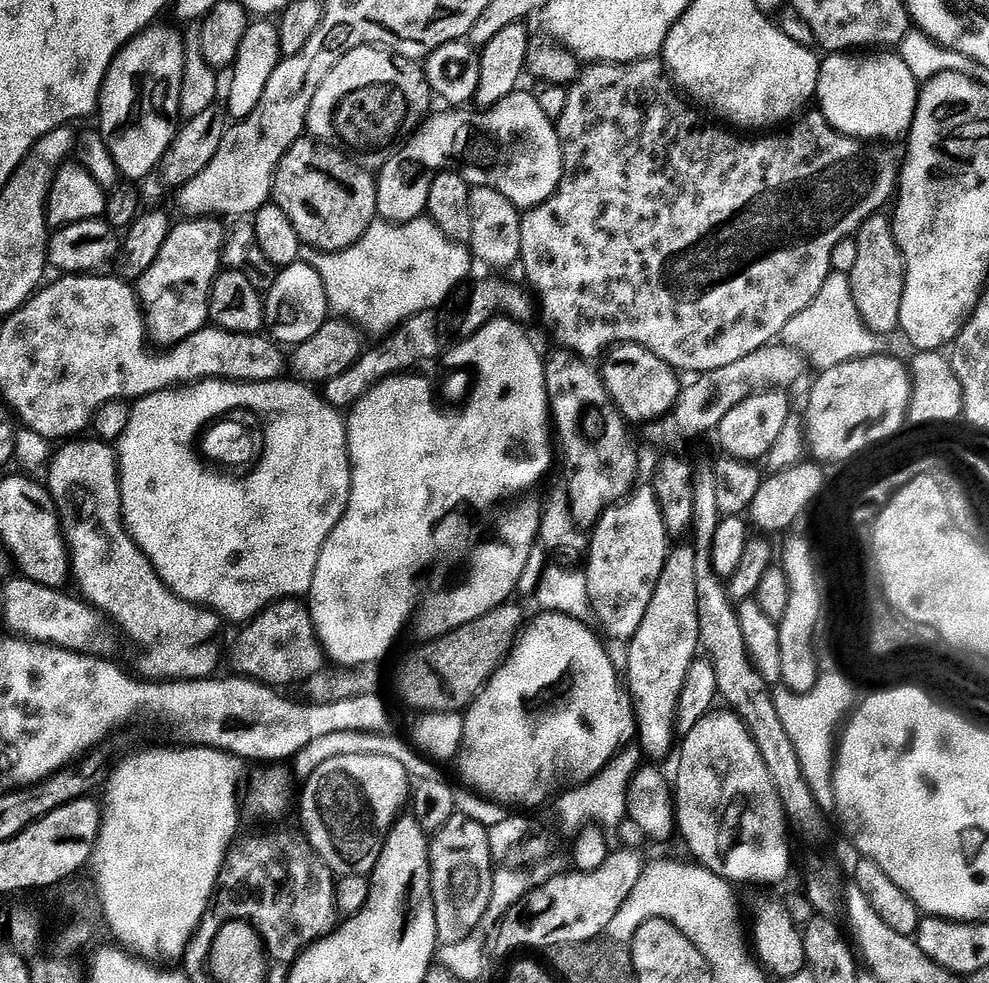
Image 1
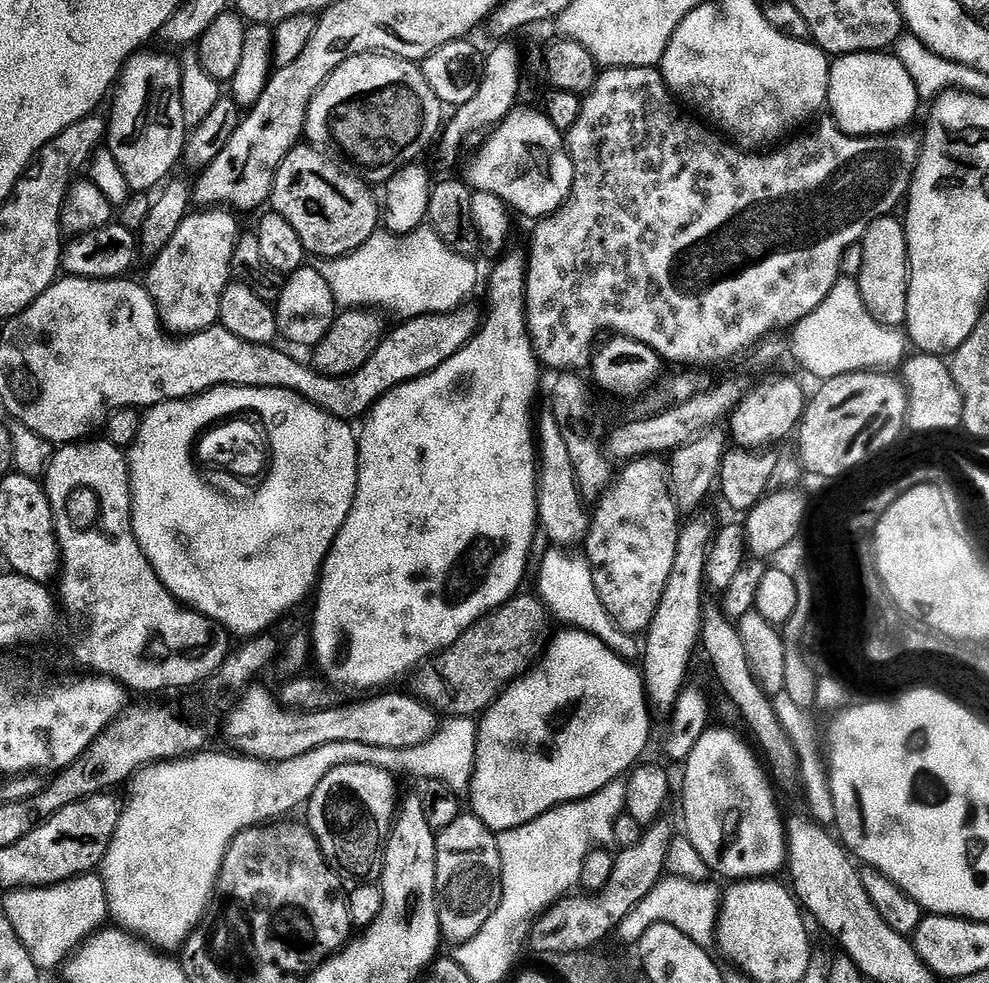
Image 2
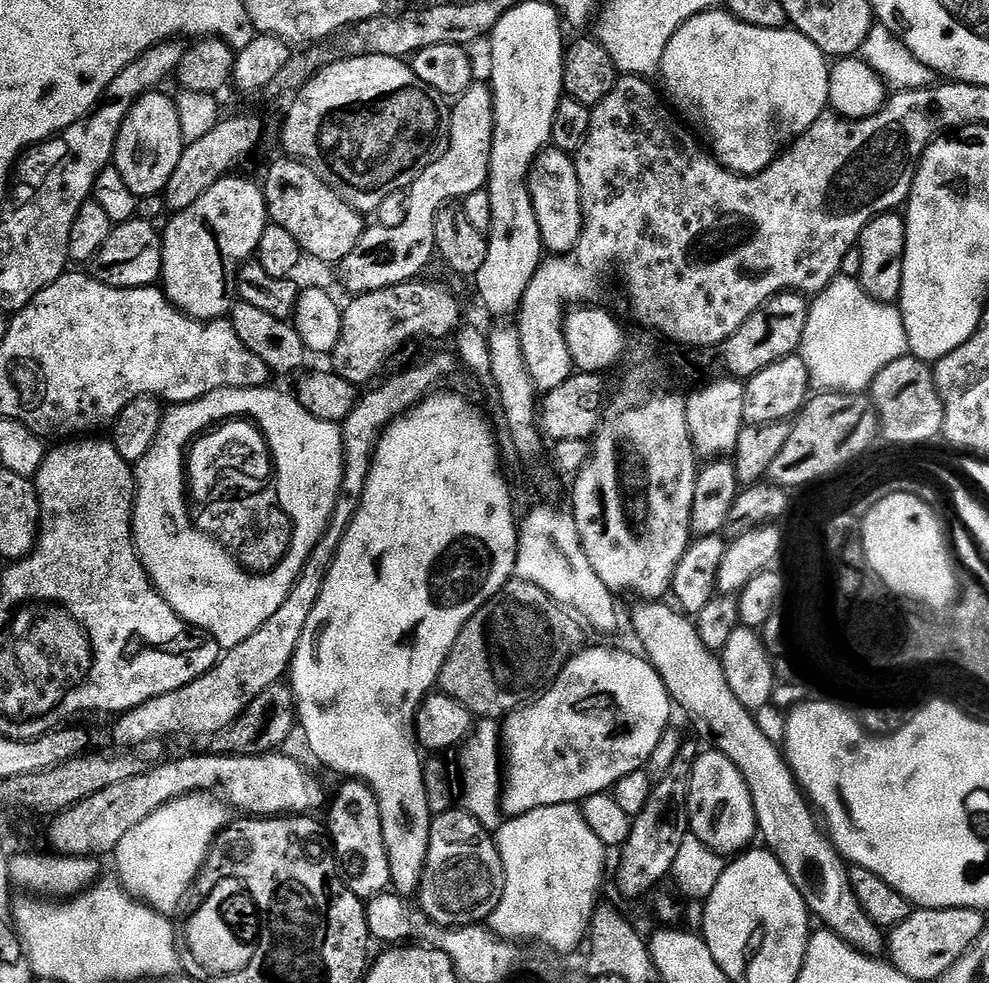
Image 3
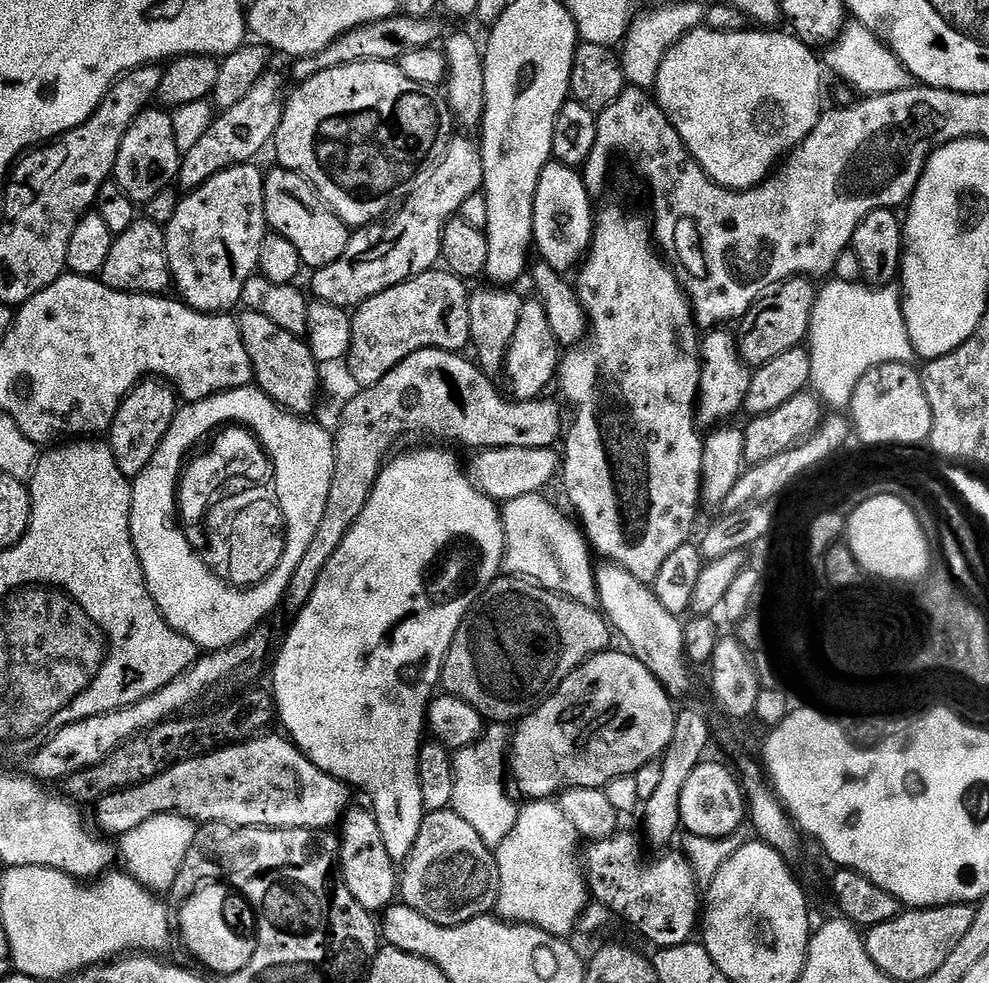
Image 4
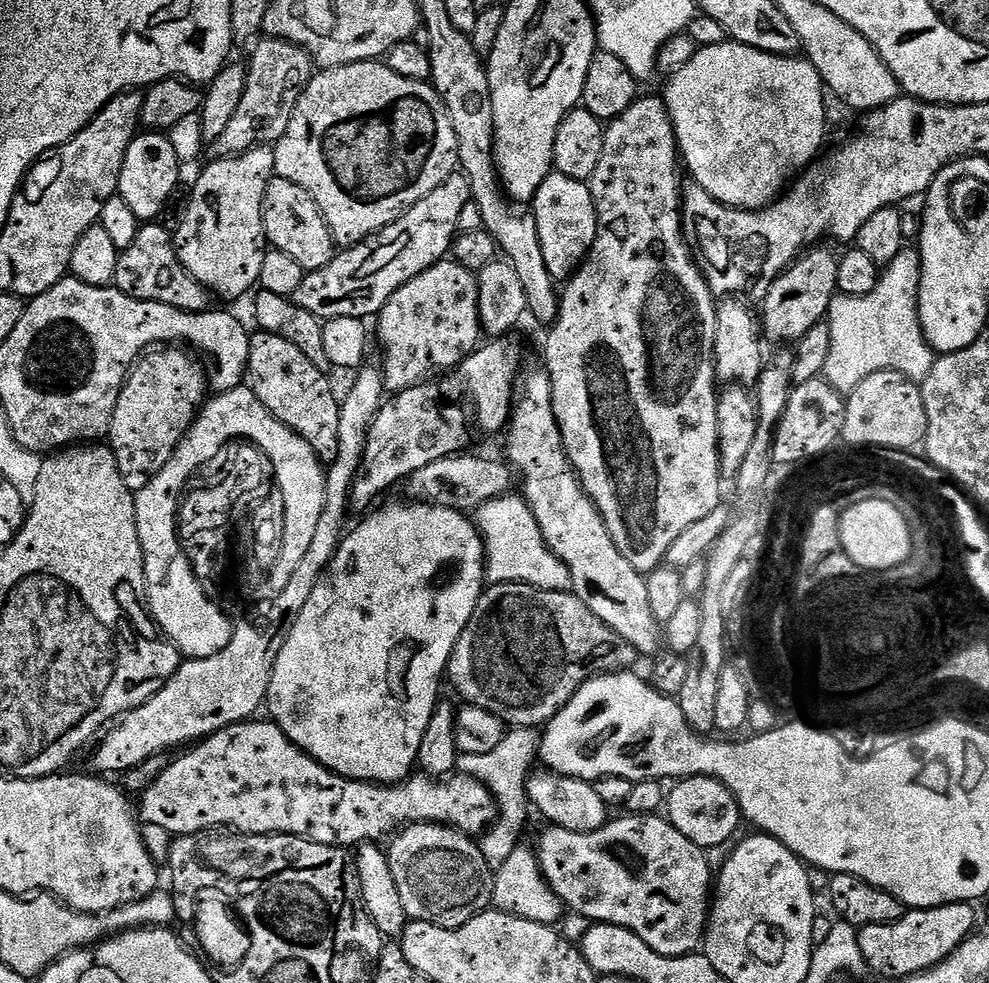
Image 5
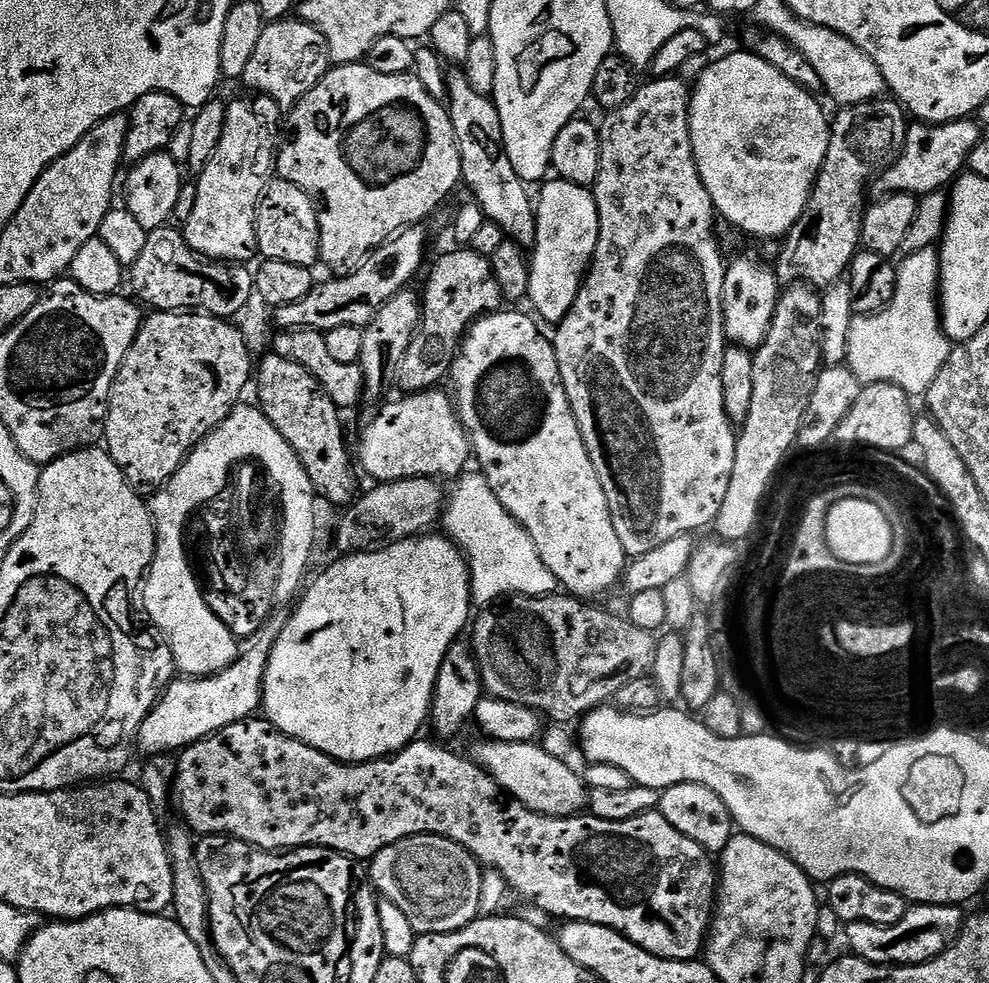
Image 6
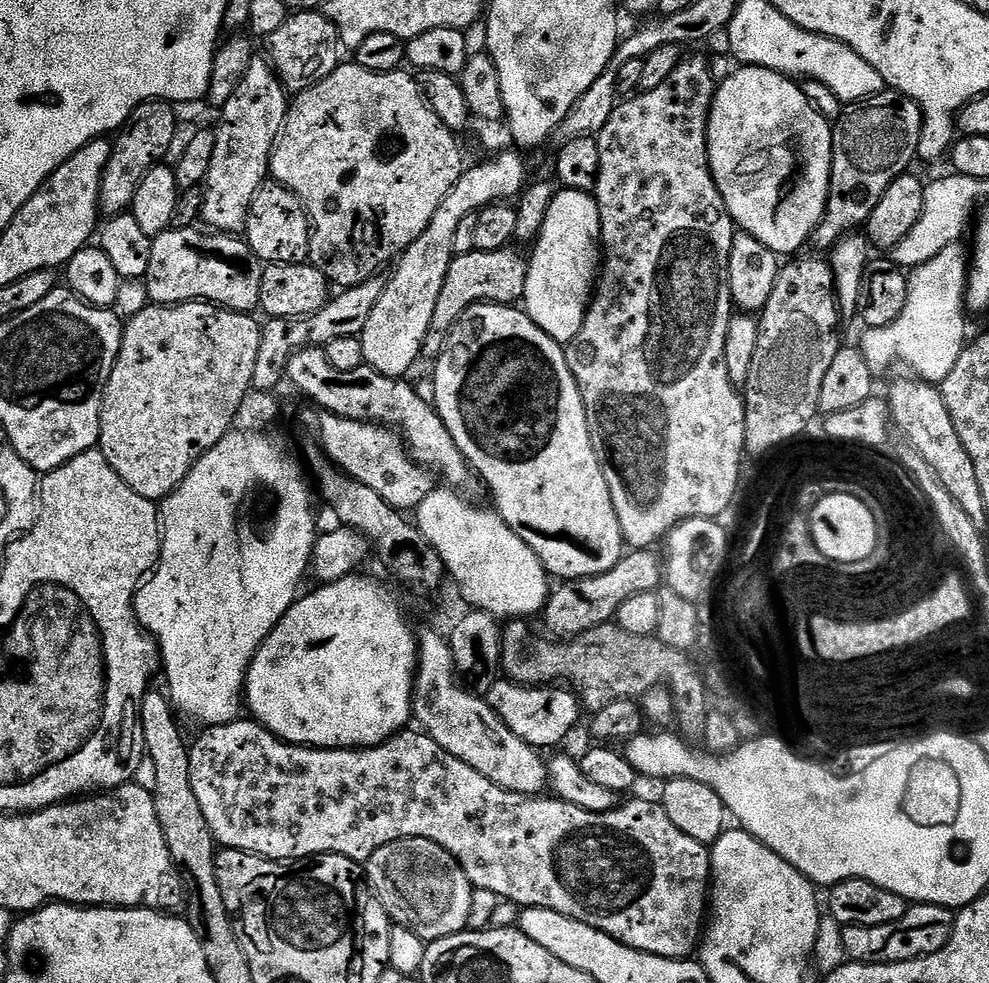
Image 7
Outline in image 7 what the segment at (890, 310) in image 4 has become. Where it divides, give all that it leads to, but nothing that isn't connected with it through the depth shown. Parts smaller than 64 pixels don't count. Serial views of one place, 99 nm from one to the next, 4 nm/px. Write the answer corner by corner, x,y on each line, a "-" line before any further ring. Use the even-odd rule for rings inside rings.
957,242
938,251
934,258
911,269
908,276
906,306
902,314
885,328
870,328
858,341
861,354
873,374
881,374
897,360
905,364
911,375
927,384
941,385
946,374
954,370
954,362
963,354
964,316
966,317
966,289
970,271
970,252

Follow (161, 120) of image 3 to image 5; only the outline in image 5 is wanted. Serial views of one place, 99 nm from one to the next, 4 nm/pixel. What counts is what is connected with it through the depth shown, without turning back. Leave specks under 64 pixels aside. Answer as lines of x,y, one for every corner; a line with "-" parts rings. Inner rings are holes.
160,130
141,131
130,142
126,150
126,158
122,162
120,187
118,195
134,210
141,222
152,222
164,208
164,203
176,192
176,183
180,180
182,165
178,154
174,154
174,146
167,135

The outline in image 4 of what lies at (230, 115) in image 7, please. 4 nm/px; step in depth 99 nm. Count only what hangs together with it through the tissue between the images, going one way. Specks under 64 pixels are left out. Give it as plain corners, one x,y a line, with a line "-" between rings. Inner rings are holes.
252,162
237,164
235,168
214,174
214,178
185,195
188,197
177,206
172,221
166,224
164,246
168,250
168,268
172,272
175,291
180,291
179,299
197,312
231,313
231,308
241,303
247,280
257,275
262,242
269,226
264,213
265,173
259,172
256,166

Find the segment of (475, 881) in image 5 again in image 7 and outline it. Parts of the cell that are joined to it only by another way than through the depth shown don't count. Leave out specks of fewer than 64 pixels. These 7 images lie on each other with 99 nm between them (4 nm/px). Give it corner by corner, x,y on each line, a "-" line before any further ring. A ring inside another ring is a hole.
402,838
382,846
366,862
366,879
393,925
418,934
425,942
468,928
472,884
459,862
430,838

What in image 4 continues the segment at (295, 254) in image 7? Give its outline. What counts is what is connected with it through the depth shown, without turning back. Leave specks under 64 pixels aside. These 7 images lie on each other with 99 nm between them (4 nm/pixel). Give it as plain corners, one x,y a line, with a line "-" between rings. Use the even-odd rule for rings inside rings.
276,166
273,169
272,173
269,171
264,177
264,213
269,229
294,242
305,269
325,268
338,262
348,245
349,225
343,224
333,214
305,176
299,176
289,168

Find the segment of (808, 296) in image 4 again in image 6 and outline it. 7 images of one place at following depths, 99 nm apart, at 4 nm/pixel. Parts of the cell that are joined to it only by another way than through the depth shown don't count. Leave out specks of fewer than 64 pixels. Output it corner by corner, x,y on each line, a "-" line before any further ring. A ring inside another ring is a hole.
895,99
850,104
830,120
832,137
802,218
783,237
784,249
774,263
777,277
817,290
841,283
856,253
861,251
860,223
864,220
864,183
875,181
900,157
909,117

